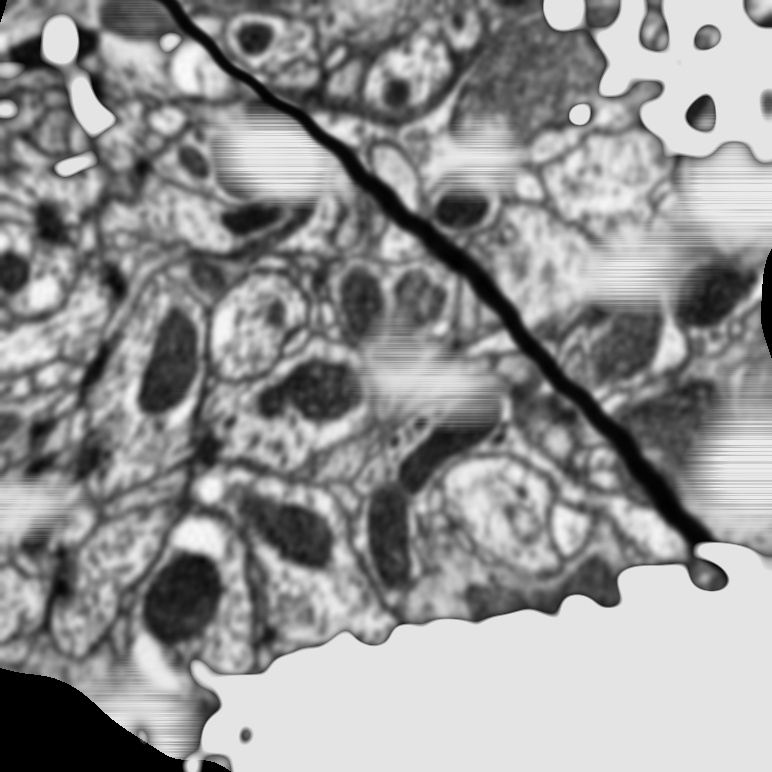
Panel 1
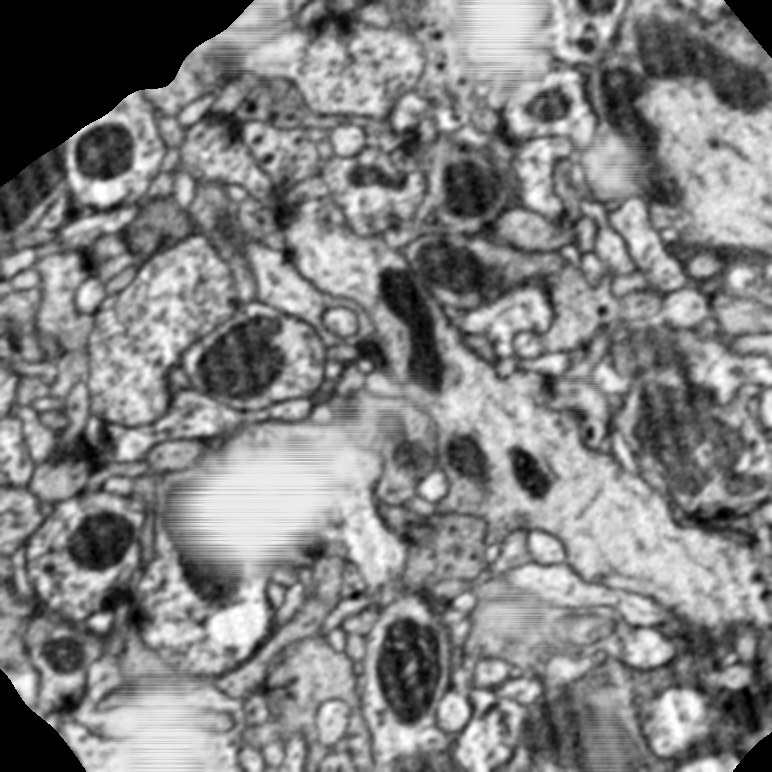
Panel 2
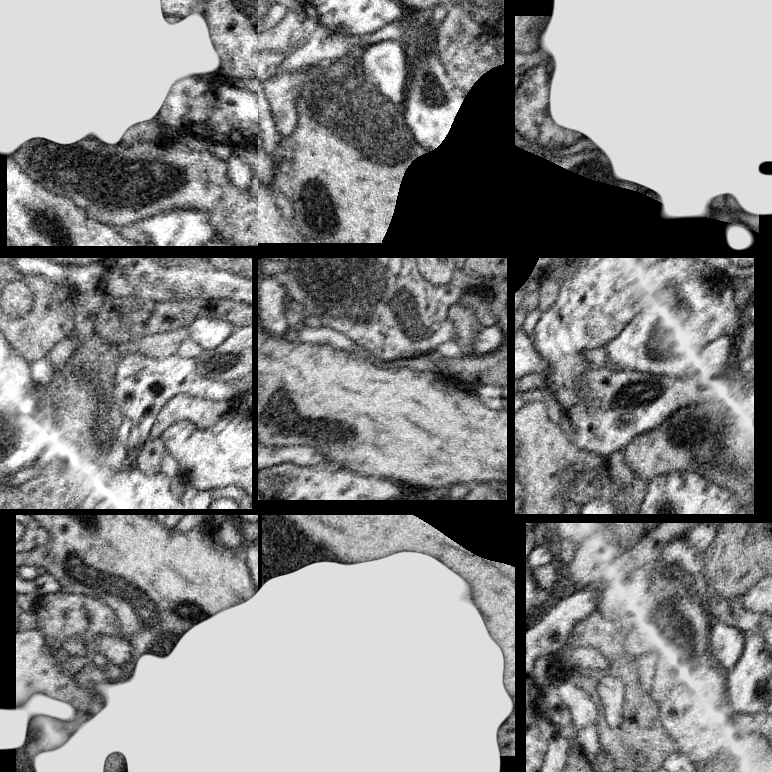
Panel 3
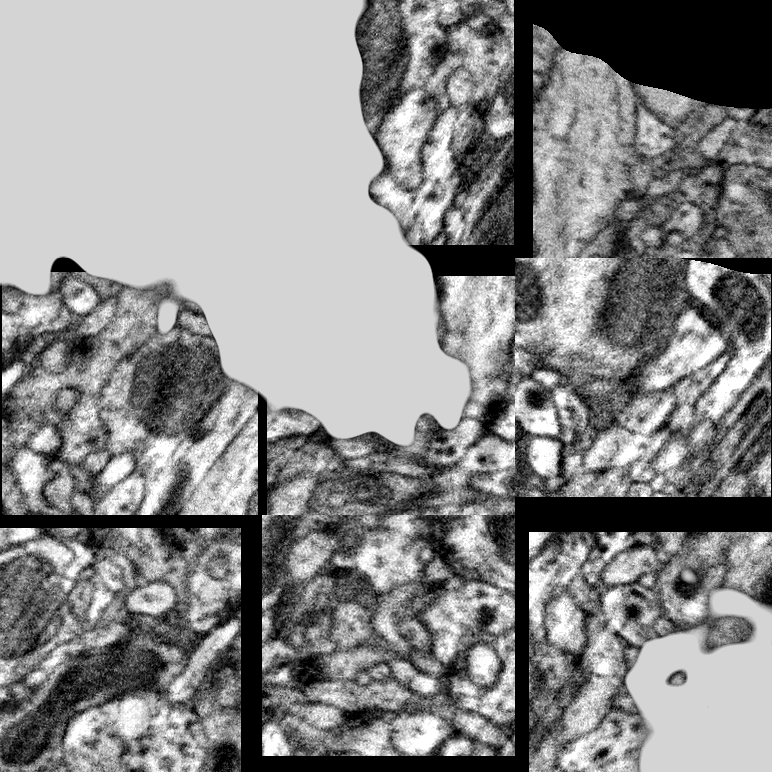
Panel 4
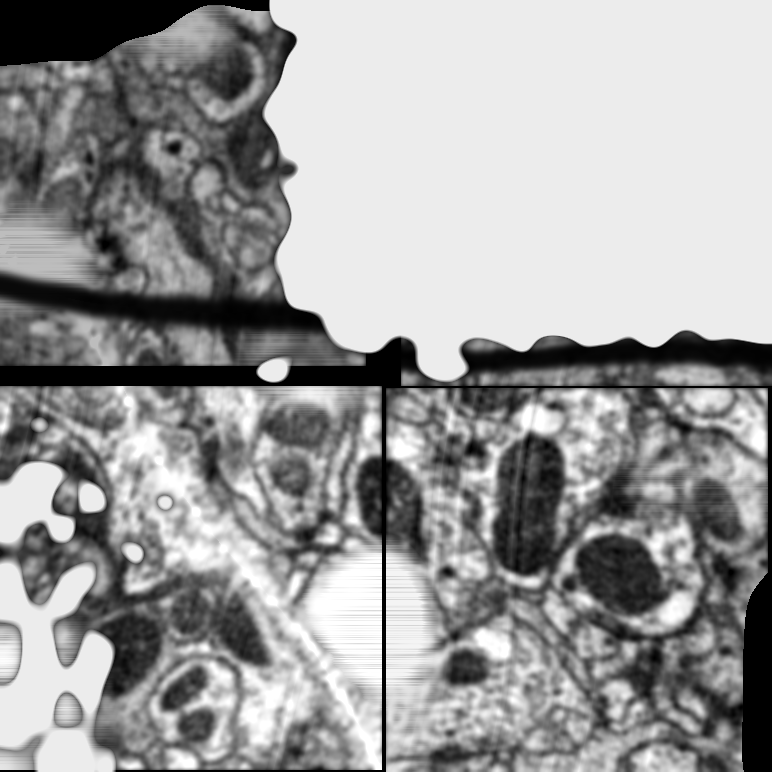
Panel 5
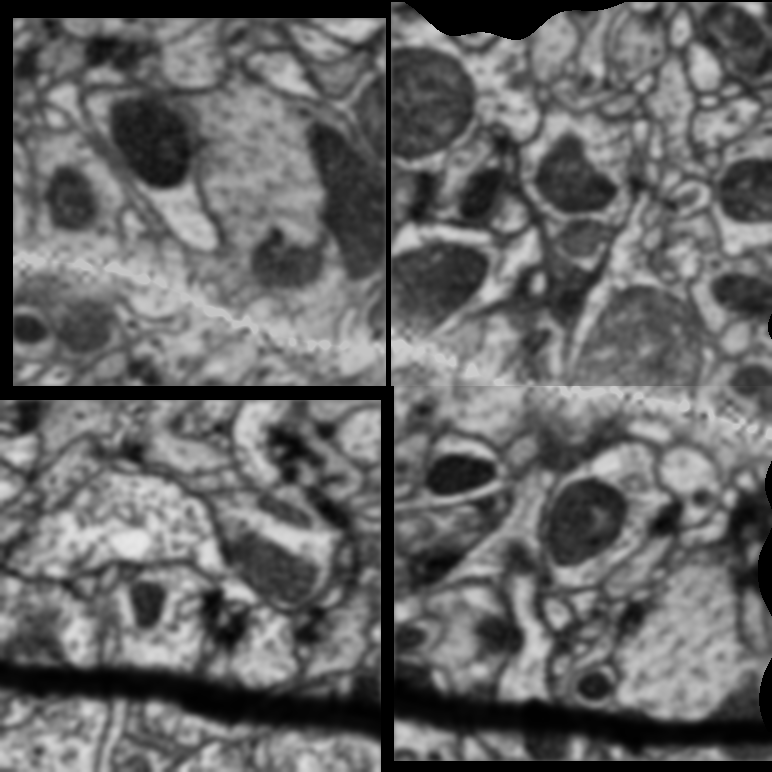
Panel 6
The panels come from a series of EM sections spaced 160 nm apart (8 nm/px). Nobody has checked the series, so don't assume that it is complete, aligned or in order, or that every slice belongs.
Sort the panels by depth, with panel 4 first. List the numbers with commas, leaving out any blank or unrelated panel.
4, 3, 2, 5, 1, 6

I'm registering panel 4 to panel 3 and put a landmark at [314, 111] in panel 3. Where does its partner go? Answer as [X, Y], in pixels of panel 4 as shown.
[595, 359]

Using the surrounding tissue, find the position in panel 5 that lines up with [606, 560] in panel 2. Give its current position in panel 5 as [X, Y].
[197, 288]

